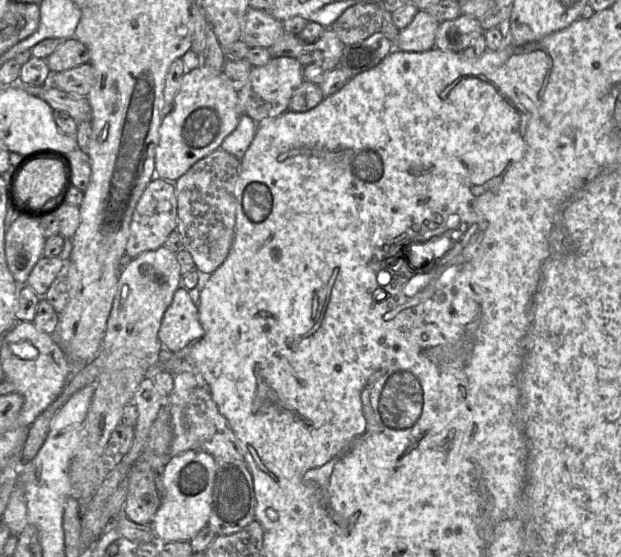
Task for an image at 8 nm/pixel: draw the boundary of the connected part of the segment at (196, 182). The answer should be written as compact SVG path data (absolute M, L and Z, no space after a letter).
M218 148L194 163L175 182L178 224L183 248L192 256L196 269L204 277L213 273L226 259L233 243L237 200L235 184L241 162L234 155Z

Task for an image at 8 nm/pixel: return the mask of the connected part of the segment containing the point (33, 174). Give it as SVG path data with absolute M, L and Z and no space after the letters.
M32 161L16 181L16 201L27 209L41 209L57 195L62 183L63 170L58 161Z

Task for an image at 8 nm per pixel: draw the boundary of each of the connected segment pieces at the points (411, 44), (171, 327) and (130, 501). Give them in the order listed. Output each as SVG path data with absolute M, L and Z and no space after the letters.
M419 9L411 23L401 30L396 49L407 52L428 51L435 47L439 24L426 10Z
M180 286L163 315L158 339L163 348L179 352L202 335L198 306L192 302L189 291Z
M137 461L128 474L128 493L123 514L131 521L150 525L161 505L154 471L145 461Z

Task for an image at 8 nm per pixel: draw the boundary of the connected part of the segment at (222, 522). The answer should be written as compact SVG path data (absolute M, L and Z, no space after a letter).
M216 459L212 490L212 507L208 525L217 536L239 532L255 520L256 498L253 480L245 461L224 461Z

